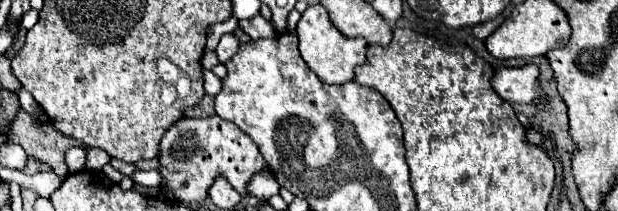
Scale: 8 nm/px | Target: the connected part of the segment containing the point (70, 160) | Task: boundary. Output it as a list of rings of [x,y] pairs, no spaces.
[[[71,148],[65,156],[65,162],[69,166],[69,172],[79,172],[85,170],[85,150],[83,148]]]

